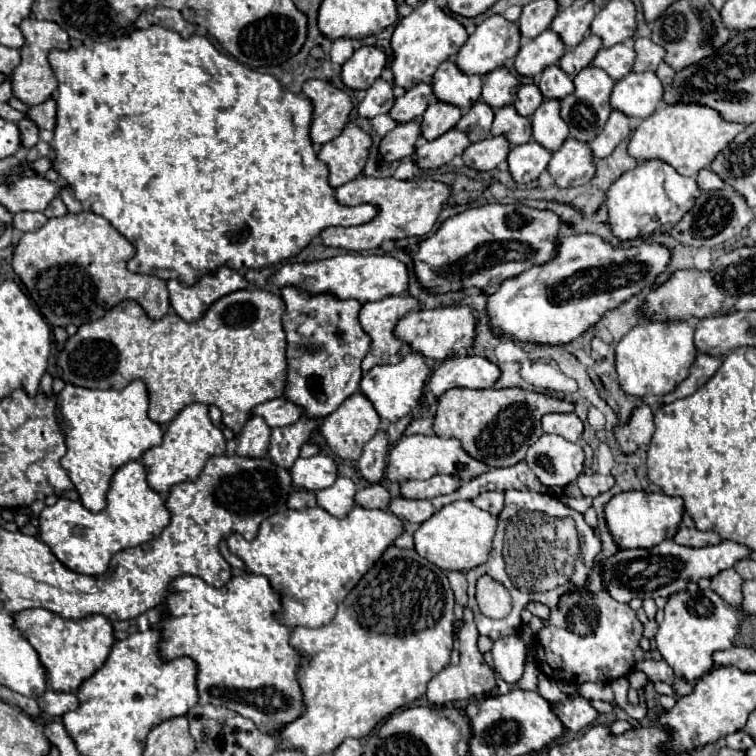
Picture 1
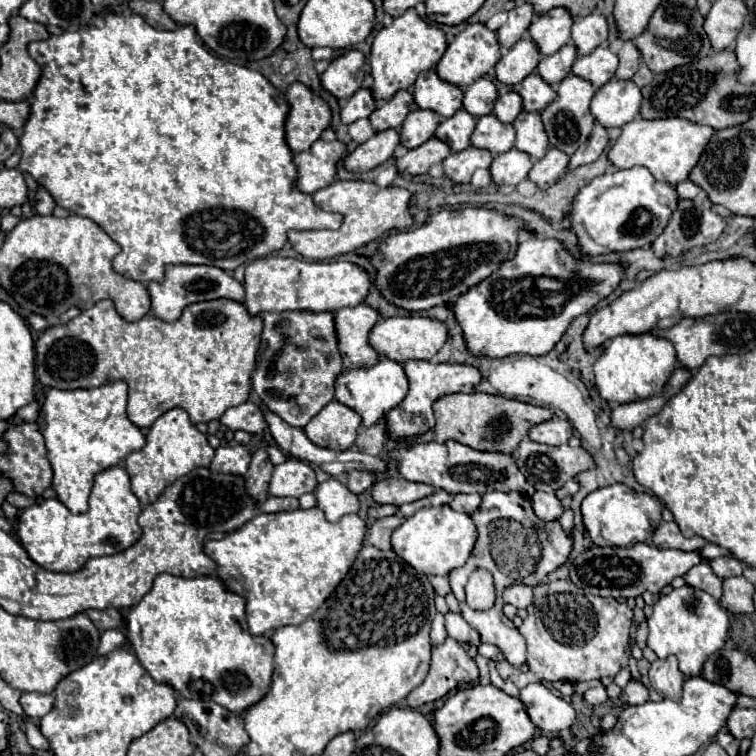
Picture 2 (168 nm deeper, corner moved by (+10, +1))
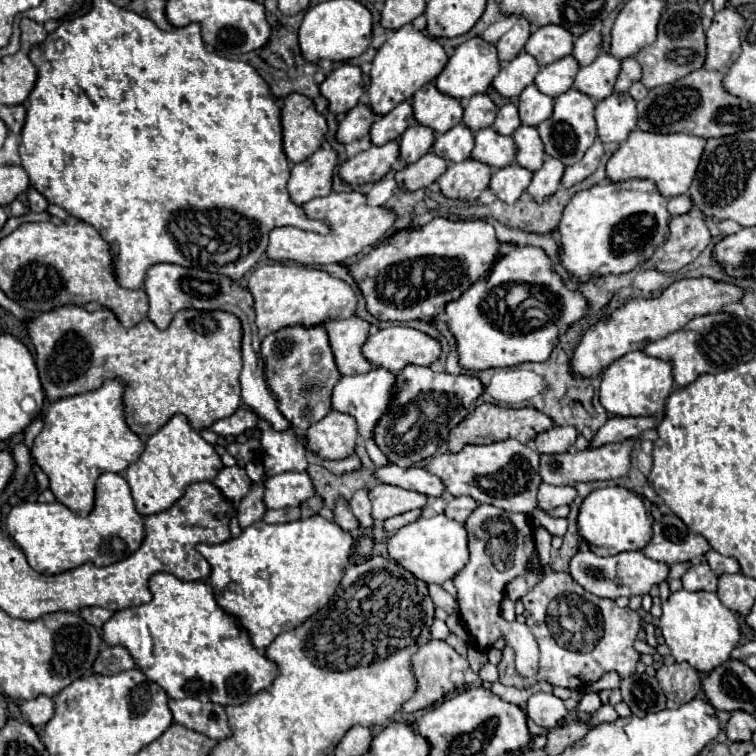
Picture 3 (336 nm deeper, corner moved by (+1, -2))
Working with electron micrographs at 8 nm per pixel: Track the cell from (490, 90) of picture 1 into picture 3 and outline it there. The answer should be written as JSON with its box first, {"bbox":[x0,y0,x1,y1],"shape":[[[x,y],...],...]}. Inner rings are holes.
{"bbox":[463,94,497,132],"shape":[[[475,94],[463,108],[463,124],[471,132],[477,132],[481,128],[489,128],[495,114],[497,106],[491,102],[491,98],[487,94]]]}

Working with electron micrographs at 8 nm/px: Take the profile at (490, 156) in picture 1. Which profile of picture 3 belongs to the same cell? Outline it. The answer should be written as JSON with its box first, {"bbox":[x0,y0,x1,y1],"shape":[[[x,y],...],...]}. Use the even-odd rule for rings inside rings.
{"bbox":[437,158,491,202],"shape":[[[467,158],[459,164],[449,164],[437,184],[445,198],[473,202],[489,186],[489,178],[491,168],[487,164]]]}

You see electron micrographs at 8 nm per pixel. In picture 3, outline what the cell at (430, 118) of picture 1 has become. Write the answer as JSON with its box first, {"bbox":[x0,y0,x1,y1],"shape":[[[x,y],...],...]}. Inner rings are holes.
{"bbox":[399,124,435,164],"shape":[[[411,124],[399,138],[399,158],[405,160],[405,164],[413,164],[431,150],[433,142],[435,132],[431,128],[425,128],[423,124]]]}

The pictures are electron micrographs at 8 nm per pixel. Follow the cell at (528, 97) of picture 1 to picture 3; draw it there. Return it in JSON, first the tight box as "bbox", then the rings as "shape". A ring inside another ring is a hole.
{"bbox":[493,104,521,136],"shape":[[[505,104],[499,108],[497,112],[497,118],[493,122],[493,130],[497,134],[503,134],[503,136],[511,136],[517,128],[521,126],[521,120],[517,116],[517,106],[515,104]]]}

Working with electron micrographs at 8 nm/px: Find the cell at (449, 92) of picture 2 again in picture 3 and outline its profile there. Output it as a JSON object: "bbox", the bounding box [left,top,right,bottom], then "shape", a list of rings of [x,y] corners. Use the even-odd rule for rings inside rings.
{"bbox":[411,84,461,134],"shape":[[[427,84],[417,90],[411,106],[415,120],[423,126],[429,126],[435,134],[443,134],[461,124],[461,102],[439,92],[435,84]]]}

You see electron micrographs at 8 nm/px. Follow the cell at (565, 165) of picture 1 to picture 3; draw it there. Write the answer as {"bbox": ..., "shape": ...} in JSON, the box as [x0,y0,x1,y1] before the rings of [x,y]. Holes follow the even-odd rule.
{"bbox":[527,158,565,204],"shape":[[[545,158],[543,166],[531,178],[531,184],[527,188],[529,196],[539,204],[545,202],[549,196],[553,196],[559,190],[559,184],[561,184],[561,178],[563,178],[563,170],[565,170],[565,166],[559,160]]]}

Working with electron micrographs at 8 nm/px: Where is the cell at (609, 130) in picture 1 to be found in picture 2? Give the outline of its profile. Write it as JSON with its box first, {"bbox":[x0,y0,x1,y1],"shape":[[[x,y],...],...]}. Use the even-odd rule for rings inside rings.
{"bbox":[568,121,610,169],"shape":[[[596,121],[590,139],[586,141],[586,145],[584,145],[582,149],[578,149],[578,151],[572,155],[568,169],[574,169],[574,167],[580,167],[580,165],[586,165],[586,163],[596,161],[596,159],[600,157],[600,153],[606,149],[608,141],[610,141],[608,129],[602,127],[602,125]]]}

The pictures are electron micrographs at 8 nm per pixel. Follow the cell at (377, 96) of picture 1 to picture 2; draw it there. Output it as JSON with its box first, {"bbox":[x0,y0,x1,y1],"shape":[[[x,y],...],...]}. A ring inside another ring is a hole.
{"bbox":[342,89,376,125],"shape":[[[358,89],[350,99],[348,103],[342,107],[342,123],[350,125],[362,117],[370,117],[370,113],[376,109],[376,99],[372,95],[370,89]]]}

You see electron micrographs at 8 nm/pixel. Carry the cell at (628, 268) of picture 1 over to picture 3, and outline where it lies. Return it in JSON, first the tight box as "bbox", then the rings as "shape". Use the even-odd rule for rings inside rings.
{"bbox":[445,246,587,372],"shape":[[[517,246],[509,254],[501,254],[487,276],[449,302],[445,314],[457,342],[459,364],[479,372],[523,362],[545,362],[559,340],[559,328],[565,330],[587,314],[587,300],[561,282],[541,248]]]}

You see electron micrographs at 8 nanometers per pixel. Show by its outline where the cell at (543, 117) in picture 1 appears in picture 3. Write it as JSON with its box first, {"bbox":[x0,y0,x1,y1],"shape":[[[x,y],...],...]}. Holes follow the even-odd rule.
{"bbox":[513,126,545,172],"shape":[[[519,126],[517,132],[513,132],[513,142],[515,142],[515,148],[517,148],[515,160],[521,168],[527,168],[531,172],[541,168],[545,152],[543,152],[541,138],[537,134],[537,128]]]}

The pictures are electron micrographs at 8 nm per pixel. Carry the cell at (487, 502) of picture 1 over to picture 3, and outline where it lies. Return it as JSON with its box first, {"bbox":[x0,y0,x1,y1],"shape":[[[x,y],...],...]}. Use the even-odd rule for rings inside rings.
{"bbox":[445,496,477,524],"shape":[[[471,496],[449,498],[447,500],[447,508],[445,508],[445,516],[447,518],[453,518],[453,520],[457,520],[457,522],[463,524],[475,508],[477,508],[477,502]]]}

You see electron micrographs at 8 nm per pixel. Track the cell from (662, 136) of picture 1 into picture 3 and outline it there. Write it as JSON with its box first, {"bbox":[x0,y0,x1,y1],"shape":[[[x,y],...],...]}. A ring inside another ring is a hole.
{"bbox":[607,130,705,198],"shape":[[[633,130],[625,142],[621,142],[619,150],[607,162],[607,178],[617,184],[625,180],[653,180],[659,194],[665,198],[687,194],[689,184],[697,172],[697,164],[701,152],[705,148],[705,140],[689,134],[653,134]]]}

